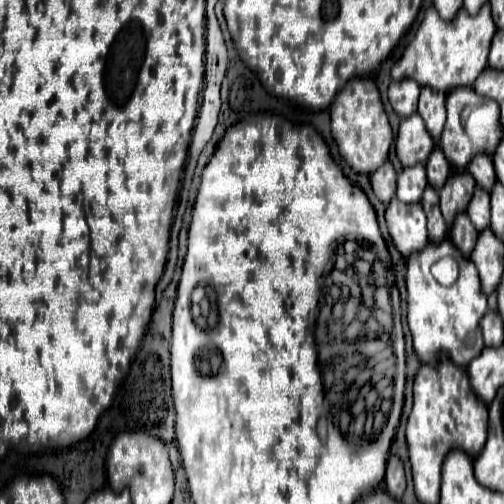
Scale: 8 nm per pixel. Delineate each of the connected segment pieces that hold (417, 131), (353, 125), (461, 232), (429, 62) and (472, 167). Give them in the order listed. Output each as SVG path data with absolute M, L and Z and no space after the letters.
M418 112L400 122L394 146L396 146L396 156L402 162L402 166L414 166L418 162L424 164L428 160L434 148L434 140L428 134L424 120Z
M364 76L350 78L346 86L336 94L330 106L330 116L332 116L332 136L338 144L338 150L356 172L372 174L378 166L382 166L382 162L388 160L388 150L392 146L394 134L388 124L388 114L384 110L374 80Z
M460 212L456 218L454 218L454 224L450 228L450 240L454 242L454 246L466 256L470 258L472 250L474 250L474 244L476 244L476 238L478 238L478 232L474 228L474 224L470 222L468 214L466 212Z
M484 4L474 16L468 14L466 8L460 8L450 22L442 20L438 10L430 6L414 34L414 40L406 46L400 60L392 66L392 80L414 78L420 86L432 86L444 92L450 92L458 86L474 86L474 80L488 64L488 52L494 32L496 24L490 16L488 4Z
M486 152L476 154L470 164L468 164L468 172L474 176L476 184L480 184L484 190L492 190L494 182L496 182L496 174L494 174L494 166L492 166L492 158Z

